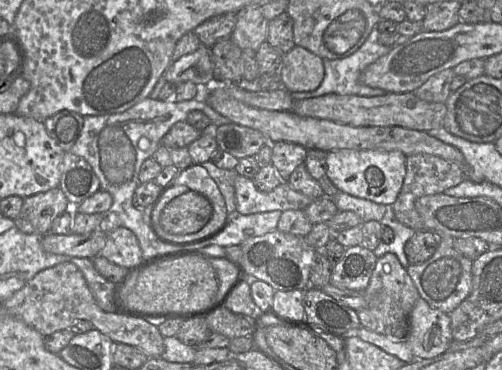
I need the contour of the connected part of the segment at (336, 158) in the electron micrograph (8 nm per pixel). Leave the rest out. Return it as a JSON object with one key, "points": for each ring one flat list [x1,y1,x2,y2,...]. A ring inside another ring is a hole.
{"points":[[334,150,327,152,327,176,343,193,392,206,406,175,406,156,401,151]]}

